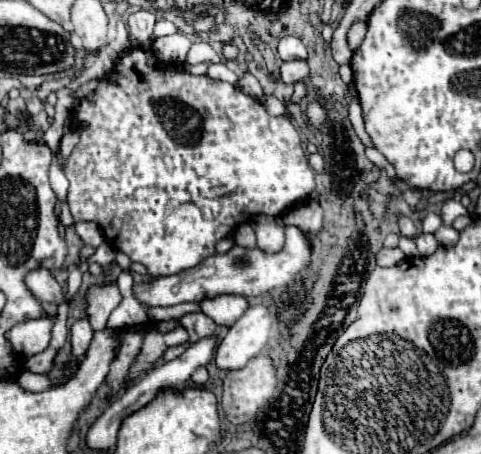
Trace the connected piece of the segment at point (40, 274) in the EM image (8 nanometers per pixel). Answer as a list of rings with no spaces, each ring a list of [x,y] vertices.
[[[32,270],[28,276],[26,276],[26,284],[30,288],[30,292],[42,300],[42,302],[48,302],[48,304],[62,304],[66,294],[62,290],[62,286],[54,280],[54,276],[50,274],[50,270]]]

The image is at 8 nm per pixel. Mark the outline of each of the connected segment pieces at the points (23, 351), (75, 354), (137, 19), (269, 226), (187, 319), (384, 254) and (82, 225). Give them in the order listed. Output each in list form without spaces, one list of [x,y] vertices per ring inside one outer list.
[[[52,316],[40,318],[40,320],[30,320],[30,322],[20,322],[6,336],[10,338],[10,342],[14,346],[14,352],[18,356],[28,358],[28,356],[42,352],[48,346],[52,324],[54,324]]]
[[[78,320],[70,330],[70,342],[72,342],[72,360],[78,360],[86,354],[92,340],[88,340],[88,320]]]
[[[138,10],[134,14],[130,14],[126,18],[126,26],[128,26],[128,40],[130,44],[144,44],[150,42],[152,38],[152,30],[156,24],[156,14],[148,12],[148,10]]]
[[[258,216],[252,222],[252,228],[258,238],[258,248],[262,252],[274,254],[284,246],[284,222],[280,218]]]
[[[198,312],[198,314],[186,314],[180,320],[170,320],[170,322],[160,322],[160,330],[172,330],[176,324],[186,326],[188,334],[190,334],[190,342],[198,342],[198,338],[206,338],[210,334],[216,332],[216,324],[212,318],[208,318],[206,314]]]
[[[382,248],[378,252],[378,258],[376,258],[376,264],[378,266],[396,266],[398,262],[402,262],[406,256],[400,248]]]
[[[78,222],[78,224],[76,224],[76,234],[78,234],[78,238],[80,238],[86,246],[98,248],[98,246],[102,244],[100,228],[98,228],[94,222]]]

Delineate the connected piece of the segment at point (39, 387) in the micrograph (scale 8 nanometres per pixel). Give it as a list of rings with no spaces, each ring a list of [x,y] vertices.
[[[22,370],[22,374],[18,376],[18,384],[20,384],[20,388],[24,388],[26,392],[44,392],[44,390],[52,388],[54,382],[52,382],[48,376]]]

